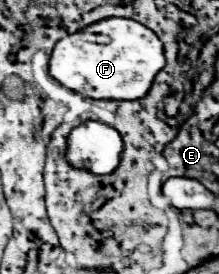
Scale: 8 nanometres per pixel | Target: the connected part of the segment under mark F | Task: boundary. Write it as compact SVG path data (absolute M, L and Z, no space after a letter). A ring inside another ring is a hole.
M106 18L76 34L64 36L54 46L50 56L50 76L62 86L88 98L140 100L148 94L154 76L164 64L164 46L150 28L128 18ZM92 38L108 38L108 42Z

